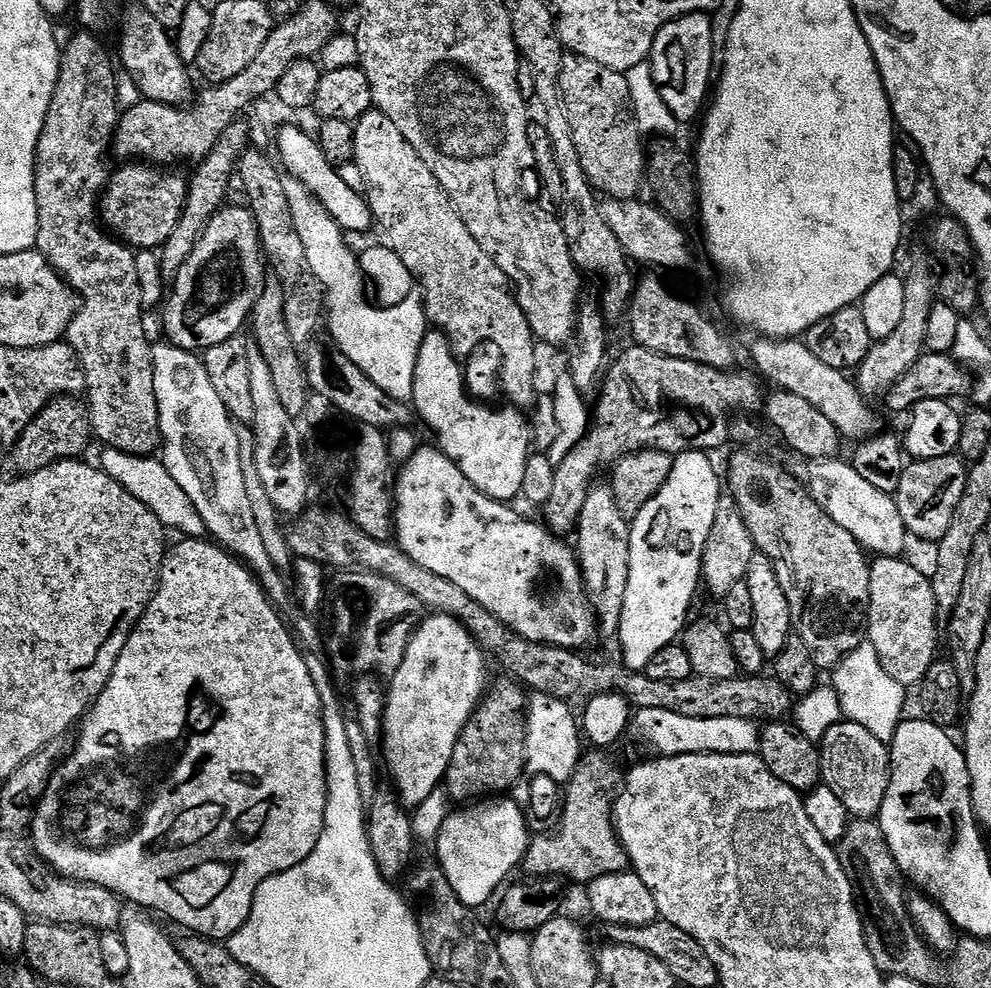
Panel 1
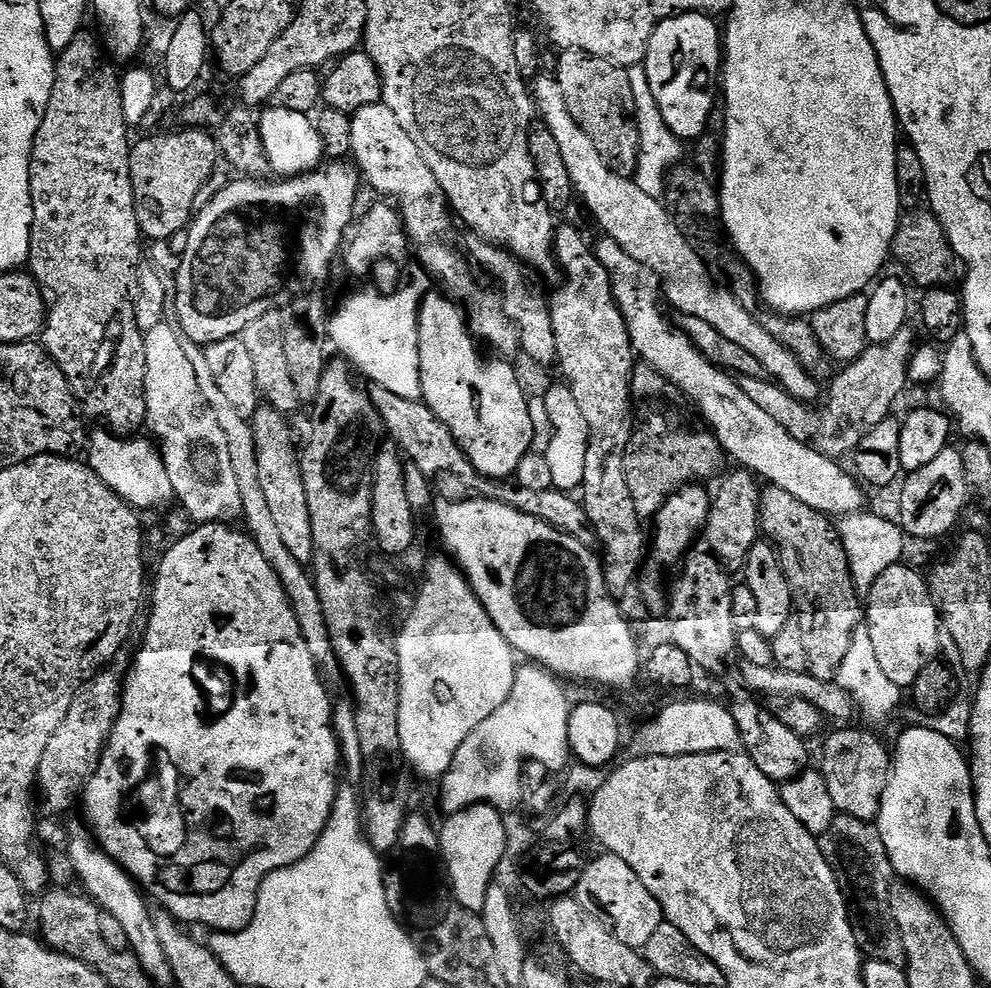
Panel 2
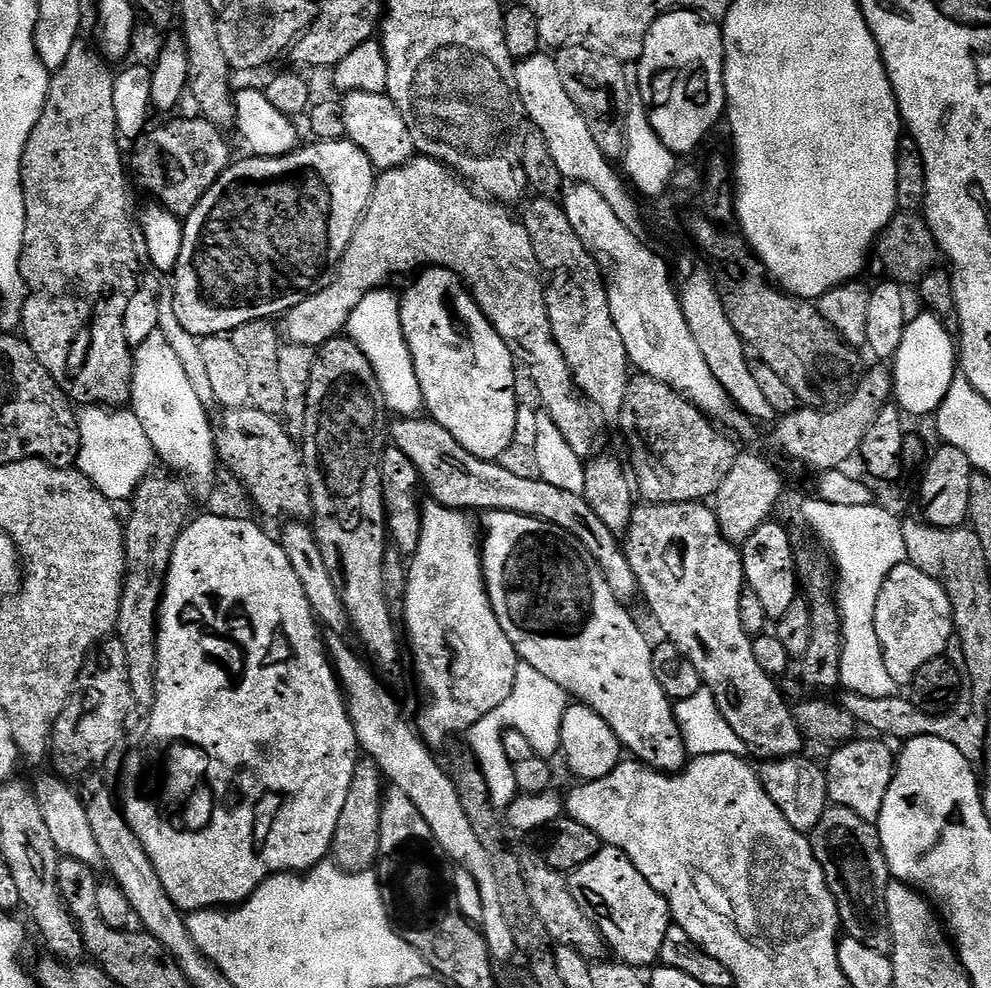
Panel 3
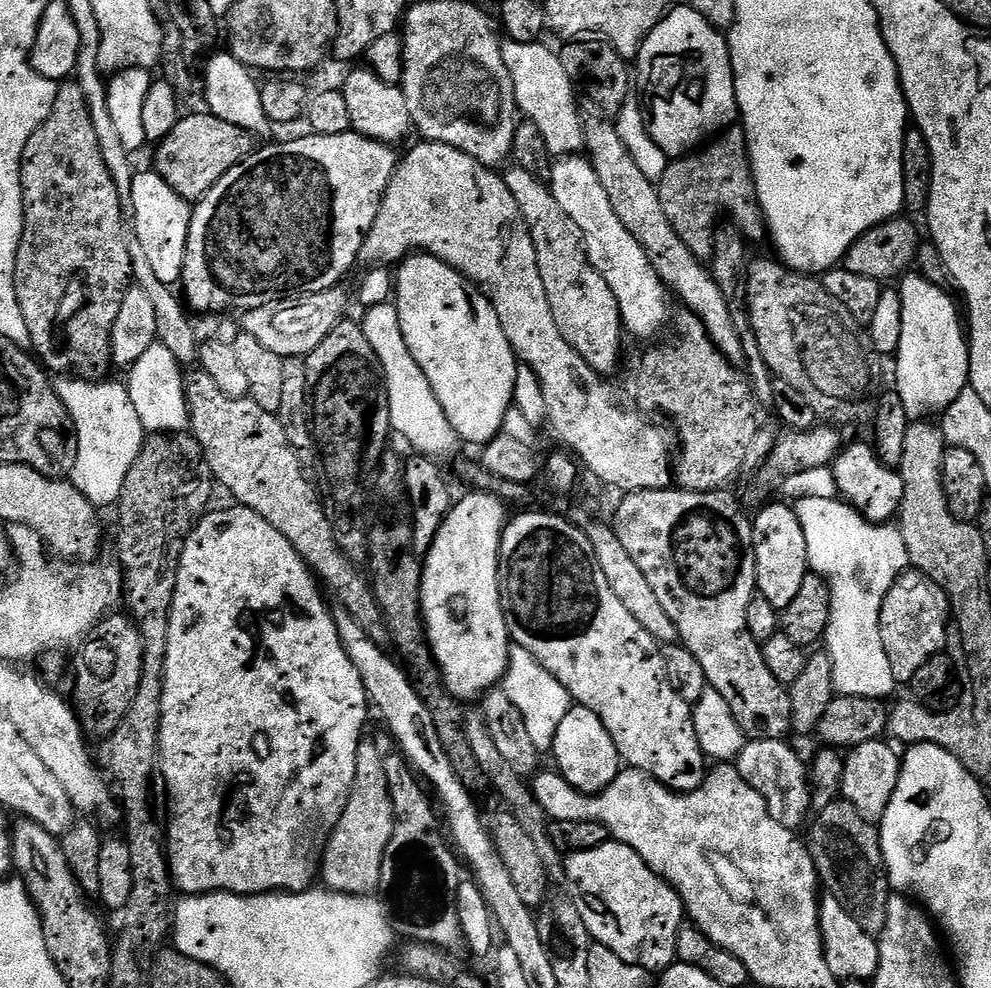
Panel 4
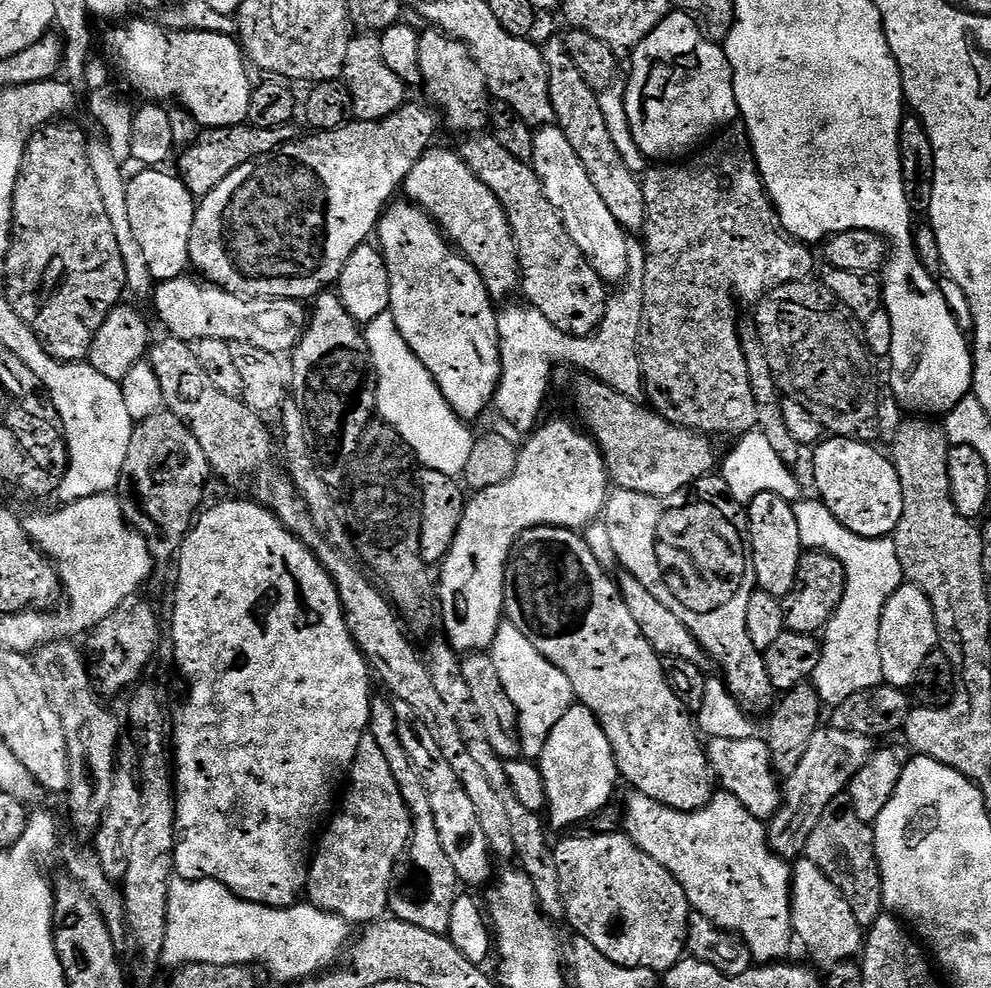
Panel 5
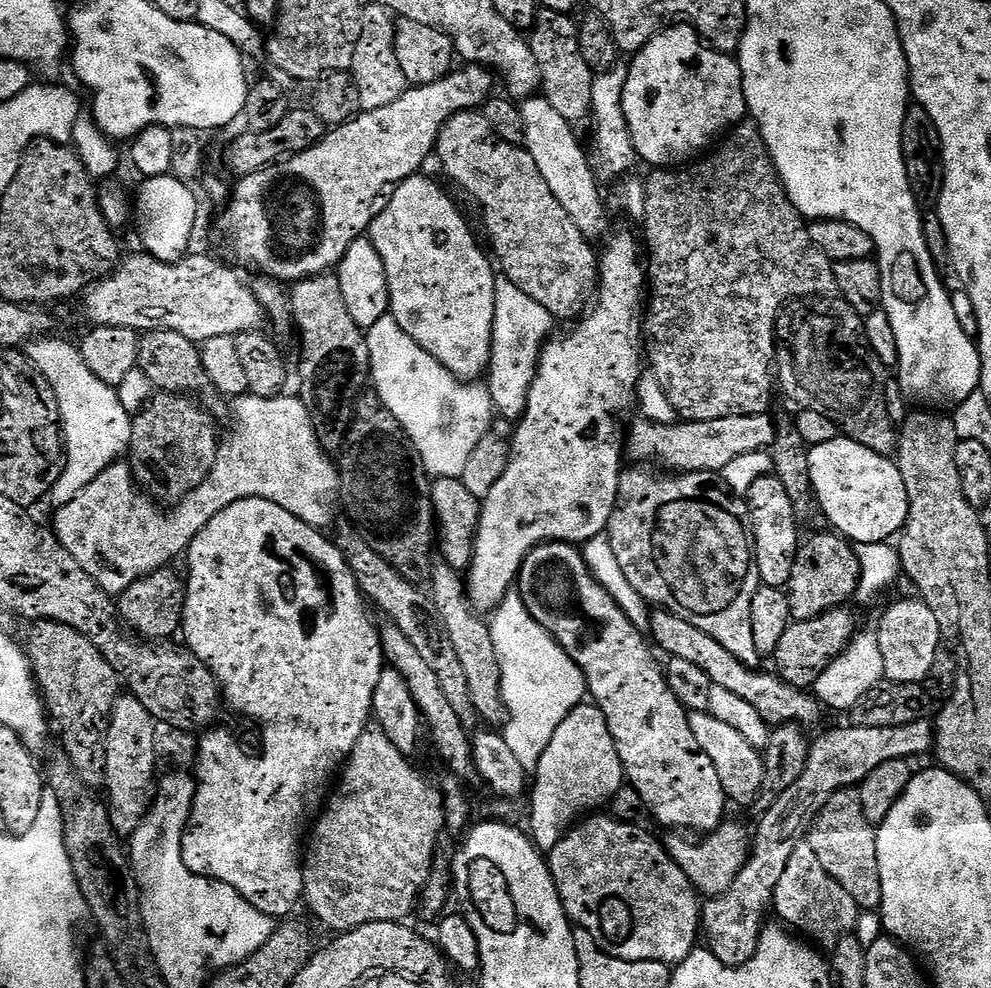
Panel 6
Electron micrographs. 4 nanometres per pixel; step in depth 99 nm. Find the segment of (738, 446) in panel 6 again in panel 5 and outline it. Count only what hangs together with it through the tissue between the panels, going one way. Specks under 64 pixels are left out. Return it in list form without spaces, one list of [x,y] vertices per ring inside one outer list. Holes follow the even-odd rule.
[[[577,376],[580,377],[572,384],[576,408],[584,419],[583,427],[600,447],[609,481],[617,489],[625,488],[651,496],[678,494],[678,490],[717,471],[716,448],[712,445],[711,435],[670,423],[651,407],[626,398],[626,394],[618,394],[618,390],[606,386],[594,376]]]

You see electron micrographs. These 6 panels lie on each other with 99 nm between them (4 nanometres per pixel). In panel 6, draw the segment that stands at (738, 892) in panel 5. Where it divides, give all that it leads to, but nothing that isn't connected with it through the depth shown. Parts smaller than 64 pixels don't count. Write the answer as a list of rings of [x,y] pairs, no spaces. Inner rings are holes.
[[[725,822],[713,832],[699,838],[685,838],[680,834],[669,836],[672,837],[666,840],[666,847],[668,853],[672,855],[673,862],[680,867],[682,874],[686,874],[686,878],[690,878],[697,893],[708,898],[722,895],[731,886],[750,855],[750,832],[740,824]]]

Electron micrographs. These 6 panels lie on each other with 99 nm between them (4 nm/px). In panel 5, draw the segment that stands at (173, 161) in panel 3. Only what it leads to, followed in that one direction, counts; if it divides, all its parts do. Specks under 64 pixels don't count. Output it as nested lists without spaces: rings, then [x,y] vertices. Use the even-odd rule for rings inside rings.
[[[235,124],[232,128],[205,128],[200,135],[183,149],[180,156],[178,176],[196,198],[203,198],[226,178],[238,166],[246,166],[246,162],[257,160],[260,156],[268,156],[275,152],[281,144],[287,144],[293,139],[291,127],[255,128],[253,124]]]

